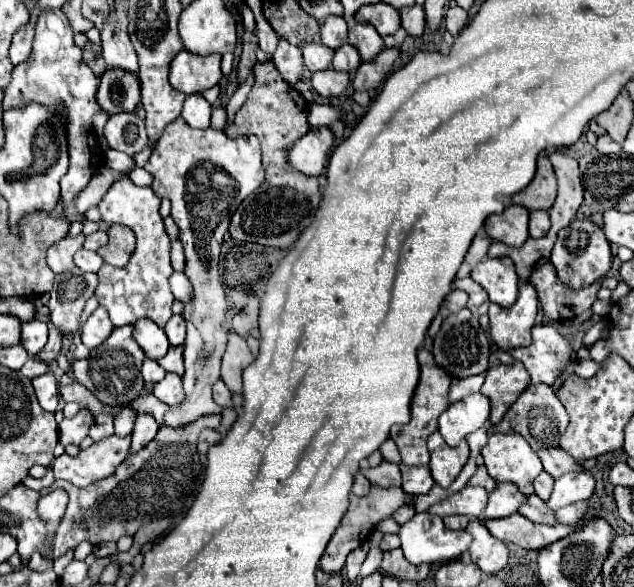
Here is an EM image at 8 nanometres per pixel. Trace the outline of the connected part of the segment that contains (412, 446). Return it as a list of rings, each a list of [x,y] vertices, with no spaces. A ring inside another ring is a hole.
[[[428,350],[418,352],[418,362],[420,362],[420,382],[418,382],[418,388],[414,392],[412,406],[410,406],[412,420],[408,424],[404,424],[404,426],[392,426],[392,430],[390,430],[390,438],[398,444],[402,462],[408,464],[408,466],[428,464],[430,454],[428,454],[428,448],[426,448],[426,438],[432,432],[438,430],[438,416],[450,406],[450,402],[448,402],[450,376],[440,366],[434,364],[434,358],[432,358],[432,354]]]

